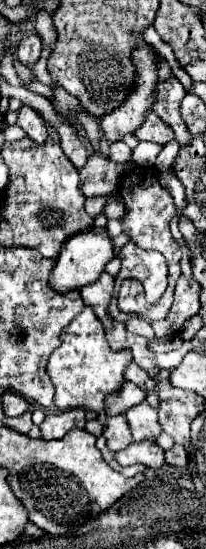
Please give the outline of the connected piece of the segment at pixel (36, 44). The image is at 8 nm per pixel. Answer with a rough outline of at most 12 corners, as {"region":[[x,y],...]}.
{"region":[[22,33],[16,55],[24,65],[40,59],[42,43],[36,33]]}

